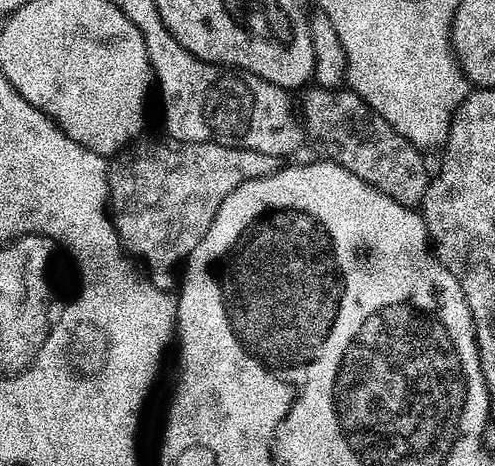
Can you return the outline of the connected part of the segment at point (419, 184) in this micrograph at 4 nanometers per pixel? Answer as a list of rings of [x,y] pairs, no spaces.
[[[314,84],[306,92],[302,98],[300,121],[309,145],[314,145],[325,161],[348,168],[352,176],[360,176],[360,180],[384,192],[392,200],[411,208],[417,207],[431,180],[424,170],[423,151],[400,136],[388,120],[379,116],[353,90]]]

